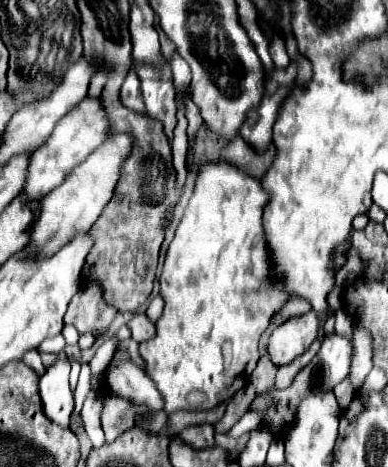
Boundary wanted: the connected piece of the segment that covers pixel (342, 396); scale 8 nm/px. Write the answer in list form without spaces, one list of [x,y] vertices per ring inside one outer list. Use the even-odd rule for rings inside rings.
[[[349,377],[343,379],[339,385],[335,385],[335,397],[337,397],[337,403],[341,405],[341,409],[347,409],[347,403],[353,401],[353,389],[351,389],[351,383],[349,383]]]

